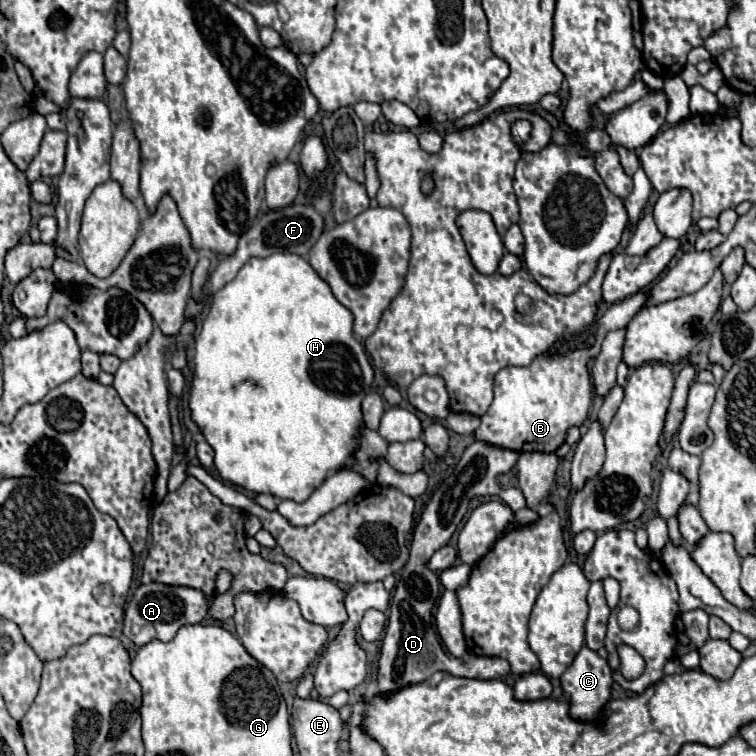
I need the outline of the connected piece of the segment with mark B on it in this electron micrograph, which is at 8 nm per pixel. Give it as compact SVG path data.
M642 290L622 302L612 304L596 324L594 332L594 342L584 348L584 350L574 350L574 354L552 354L552 356L538 356L530 366L506 366L496 374L494 380L494 402L488 408L488 412L480 418L480 426L474 432L474 438L480 442L486 442L490 446L514 450L514 452L556 452L564 442L566 442L566 432L570 426L582 426L582 422L588 416L590 404L592 404L592 386L590 386L590 376L588 376L588 360L597 357L604 342L604 332L608 328L624 328L632 316L644 308L644 296L648 296L648 290Z

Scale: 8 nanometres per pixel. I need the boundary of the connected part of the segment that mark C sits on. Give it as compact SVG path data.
M586 644L582 646L582 650L576 654L574 662L566 668L566 672L562 674L562 688L564 694L570 694L570 716L576 720L598 720L600 716L600 708L608 702L610 698L610 686L612 686L612 672L610 666L604 658L598 656L598 652L592 652Z

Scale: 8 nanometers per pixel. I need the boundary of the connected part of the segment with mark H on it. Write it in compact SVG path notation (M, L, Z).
M276 252L268 258L254 256L252 260L248 260L240 268L238 276L232 282L228 282L222 290L218 290L214 294L212 306L210 306L210 310L208 310L204 322L202 322L202 330L196 338L194 376L192 376L188 406L190 406L190 412L192 412L192 420L202 430L206 442L216 450L214 464L216 464L218 474L222 476L222 480L228 480L228 482L232 482L236 486L242 486L242 488L246 488L250 492L256 492L256 494L272 494L276 498L294 500L294 502L304 502L326 480L328 472L332 472L332 470L350 468L350 470L360 472L370 482L376 480L376 468L378 468L378 462L384 460L388 444L374 430L364 428L362 436L360 438L356 436L358 426L362 426L360 402L370 392L374 370L370 366L370 360L366 356L364 346L352 334L352 320L354 320L352 312L348 308L344 308L334 298L330 286L314 272L314 268L302 256L288 254L288 252Z

